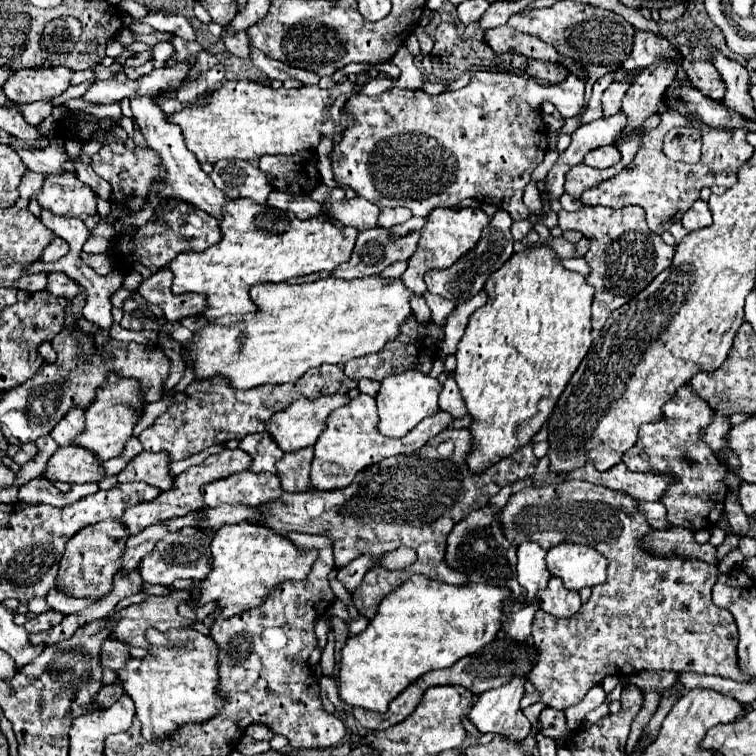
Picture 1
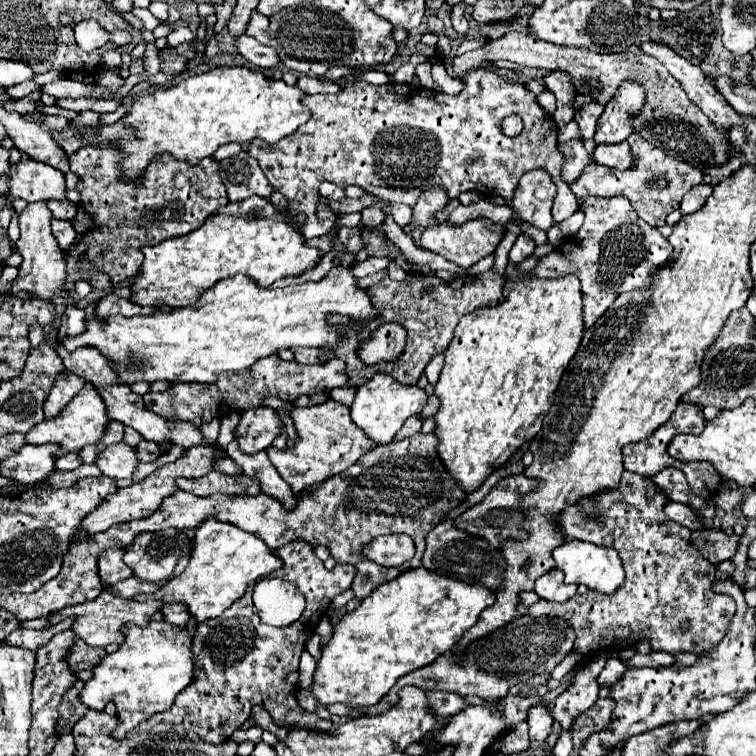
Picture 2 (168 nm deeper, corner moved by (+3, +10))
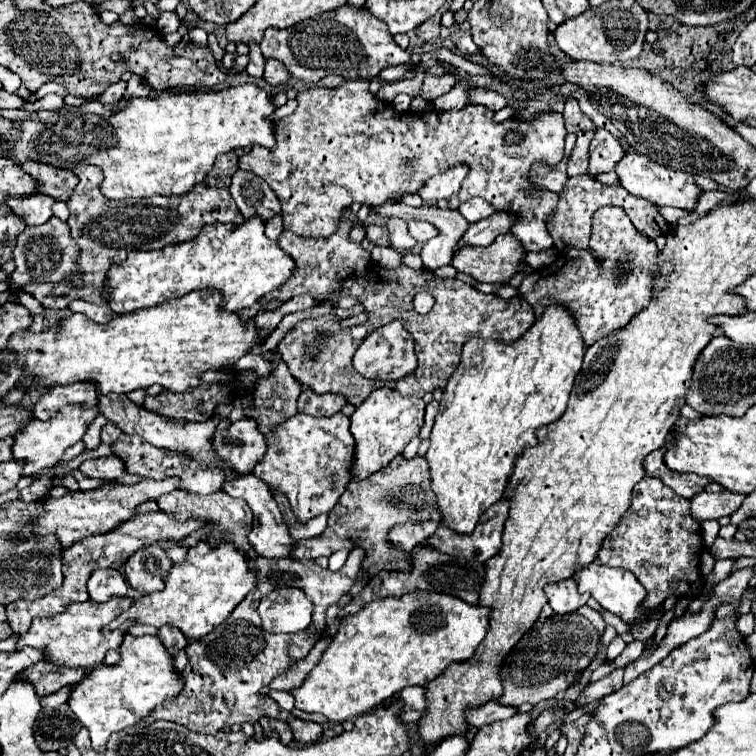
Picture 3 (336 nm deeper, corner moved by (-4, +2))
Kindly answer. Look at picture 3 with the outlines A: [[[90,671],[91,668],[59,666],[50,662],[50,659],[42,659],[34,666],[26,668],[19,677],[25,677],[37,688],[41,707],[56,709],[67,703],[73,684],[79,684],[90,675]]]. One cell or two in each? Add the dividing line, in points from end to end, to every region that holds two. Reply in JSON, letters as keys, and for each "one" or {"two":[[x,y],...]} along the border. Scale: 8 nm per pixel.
{"A":{"two":[[70,687],[67,685],[60,687],[56,691],[41,697]]}}

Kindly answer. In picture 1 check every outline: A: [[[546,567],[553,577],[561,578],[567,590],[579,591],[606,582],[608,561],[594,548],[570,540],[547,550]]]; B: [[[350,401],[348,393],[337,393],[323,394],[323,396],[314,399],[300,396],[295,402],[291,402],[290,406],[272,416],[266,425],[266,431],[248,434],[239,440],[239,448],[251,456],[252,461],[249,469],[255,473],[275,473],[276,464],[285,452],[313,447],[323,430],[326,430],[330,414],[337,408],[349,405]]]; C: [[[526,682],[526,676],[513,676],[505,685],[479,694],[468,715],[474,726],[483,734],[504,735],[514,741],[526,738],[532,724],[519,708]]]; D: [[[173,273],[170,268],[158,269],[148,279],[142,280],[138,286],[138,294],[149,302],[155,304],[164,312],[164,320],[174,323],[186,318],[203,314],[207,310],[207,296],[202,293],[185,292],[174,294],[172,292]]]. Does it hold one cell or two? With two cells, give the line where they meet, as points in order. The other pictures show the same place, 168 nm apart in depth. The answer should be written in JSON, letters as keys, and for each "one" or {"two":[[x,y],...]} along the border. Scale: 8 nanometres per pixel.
{"A":"one","B":{"two":[[264,431],[270,435],[284,452]]},"C":"one","D":"one"}

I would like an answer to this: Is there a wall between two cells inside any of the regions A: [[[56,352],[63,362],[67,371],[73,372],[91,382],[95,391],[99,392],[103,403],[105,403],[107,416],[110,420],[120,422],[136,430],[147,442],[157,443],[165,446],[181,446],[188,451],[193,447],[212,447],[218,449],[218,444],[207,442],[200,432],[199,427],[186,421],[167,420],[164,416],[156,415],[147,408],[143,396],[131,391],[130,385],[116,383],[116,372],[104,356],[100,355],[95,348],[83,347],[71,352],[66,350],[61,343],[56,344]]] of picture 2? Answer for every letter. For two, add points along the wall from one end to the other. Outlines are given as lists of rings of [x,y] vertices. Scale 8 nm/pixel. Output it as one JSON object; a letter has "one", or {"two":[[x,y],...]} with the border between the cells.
{"A":"one"}

